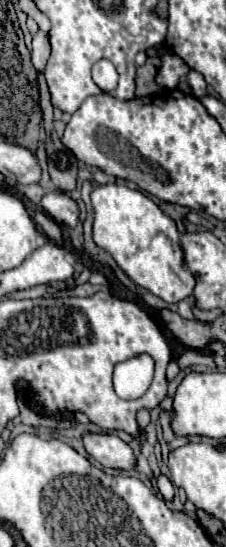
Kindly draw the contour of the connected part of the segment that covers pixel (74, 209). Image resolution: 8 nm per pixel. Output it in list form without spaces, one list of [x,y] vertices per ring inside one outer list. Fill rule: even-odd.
[[[50,191],[40,199],[40,207],[60,225],[66,227],[76,227],[78,223],[78,205],[76,201],[66,195],[66,193],[58,193],[58,191]]]

